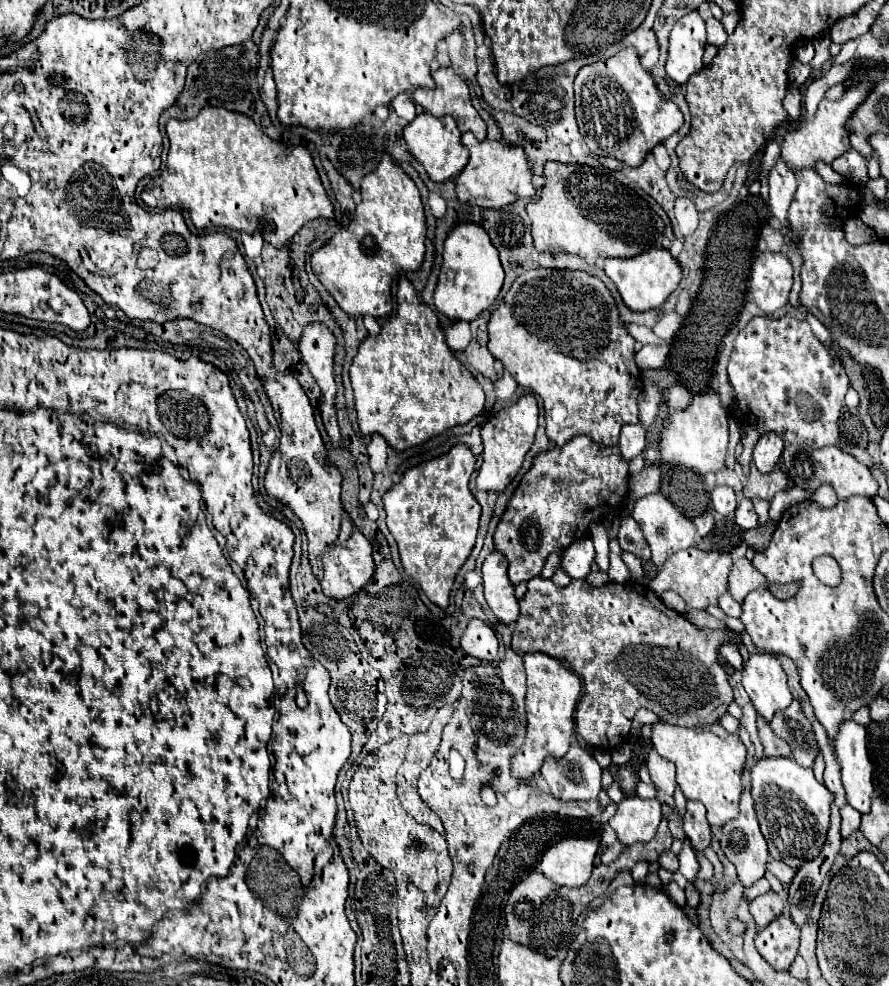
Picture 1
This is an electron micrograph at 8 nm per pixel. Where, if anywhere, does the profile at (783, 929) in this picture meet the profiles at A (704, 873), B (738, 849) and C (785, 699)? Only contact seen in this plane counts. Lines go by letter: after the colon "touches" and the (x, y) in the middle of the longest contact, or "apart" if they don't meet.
A: apart
B: apart
C: apart

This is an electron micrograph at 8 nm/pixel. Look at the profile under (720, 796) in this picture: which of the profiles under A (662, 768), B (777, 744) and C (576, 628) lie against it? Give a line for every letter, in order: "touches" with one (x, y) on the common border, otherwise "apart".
A: touches (669, 762)
B: apart
C: touches (686, 726)

